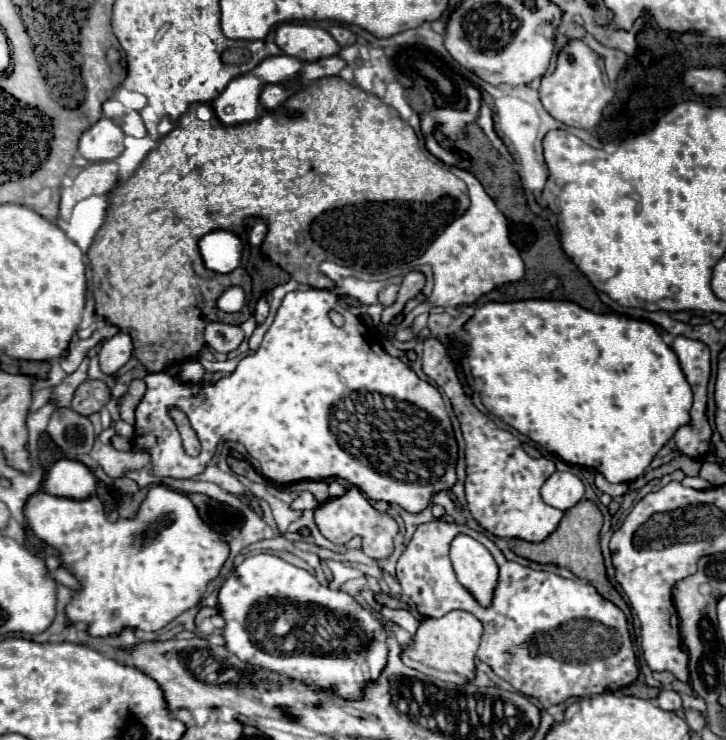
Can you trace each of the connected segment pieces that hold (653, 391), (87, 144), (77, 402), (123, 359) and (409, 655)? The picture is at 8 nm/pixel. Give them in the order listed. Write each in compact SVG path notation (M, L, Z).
M529 299L517 301L505 301L505 303L485 303L475 309L475 315L463 325L463 329L471 335L469 345L469 367L475 377L475 383L481 393L483 405L497 417L501 417L507 425L517 429L519 433L527 435L531 441L541 445L545 451L559 455L565 463L589 467L599 471L607 481L611 483L633 483L643 471L651 465L655 455L663 449L663 445L675 435L675 431L681 425L689 423L689 409L691 409L691 389L689 383L683 379L677 355L669 345L663 343L661 335L657 333L653 323L631 319L615 313L599 315L593 311L587 311L571 301L554 299Z
M101 117L79 139L79 155L87 161L113 161L123 153L125 133L111 119Z
M87 379L77 387L71 401L71 409L75 409L81 415L91 415L95 411L101 411L109 399L111 391L105 381Z
M119 331L111 339L107 339L99 351L99 365L103 373L117 373L133 355L131 335Z
M451 611L439 619L425 619L413 635L413 645L403 647L401 659L407 667L417 669L419 673L437 677L445 683L467 685L475 677L473 655L477 653L481 633L483 625L471 613L465 611Z

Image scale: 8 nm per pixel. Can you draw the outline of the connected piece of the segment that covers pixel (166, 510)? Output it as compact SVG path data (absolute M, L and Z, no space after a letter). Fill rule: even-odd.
M153 485L149 489L139 515L131 521L119 519L117 523L109 523L103 517L103 505L97 497L77 501L55 497L45 491L39 491L27 499L25 519L39 539L59 551L63 567L67 567L75 577L85 577L83 589L67 605L67 617L75 623L87 621L87 631L93 637L107 637L119 633L123 627L143 631L157 631L165 627L171 619L199 603L207 585L215 577L219 577L221 567L229 555L229 545L223 543L219 535L199 519L197 509L189 501L189 497L165 485ZM153 521L169 521L169 525L165 525L165 529L161 529L157 537L141 537L141 533L145 533L145 529L149 529Z

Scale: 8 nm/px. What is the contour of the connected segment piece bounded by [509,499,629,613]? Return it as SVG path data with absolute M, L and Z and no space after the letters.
M581 499L577 505L573 505L573 509L565 511L559 527L545 541L541 541L541 543L527 543L527 541L521 541L521 539L511 539L509 541L509 549L515 555L525 557L525 559L535 561L535 563L543 563L543 565L553 563L553 565L569 569L579 579L589 581L597 589L597 593L601 593L601 597L613 601L619 609L623 609L627 613L629 607L625 605L625 601L621 599L621 595L611 587L611 583L607 581L607 575L605 575L603 555L601 555L601 547L599 547L601 525L603 525L603 515L597 509L597 505L591 503L591 501L587 501L587 499Z

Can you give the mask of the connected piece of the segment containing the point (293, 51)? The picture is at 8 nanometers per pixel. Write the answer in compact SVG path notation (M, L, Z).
M283 23L275 31L277 47L299 61L317 61L323 57L337 55L341 45L321 27L303 25L303 23Z

